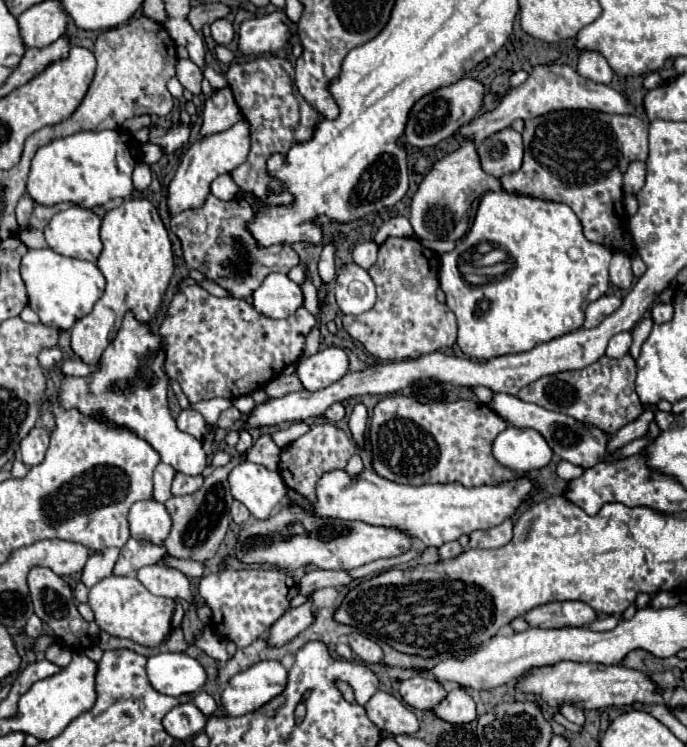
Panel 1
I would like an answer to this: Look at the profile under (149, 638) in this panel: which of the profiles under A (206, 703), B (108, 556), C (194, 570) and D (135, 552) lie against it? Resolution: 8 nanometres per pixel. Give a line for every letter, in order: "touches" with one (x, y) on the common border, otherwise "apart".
A: apart
B: touches (100, 580)
C: apart
D: touches (123, 575)

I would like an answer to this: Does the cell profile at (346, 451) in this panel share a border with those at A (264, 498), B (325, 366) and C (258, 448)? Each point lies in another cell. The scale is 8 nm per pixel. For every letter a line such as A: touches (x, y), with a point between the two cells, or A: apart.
A: touches (282, 479)
B: apart
C: touches (278, 459)

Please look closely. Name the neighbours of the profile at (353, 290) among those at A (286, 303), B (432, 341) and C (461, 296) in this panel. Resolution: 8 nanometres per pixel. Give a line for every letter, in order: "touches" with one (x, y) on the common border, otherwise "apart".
A: apart
B: touches (375, 295)
C: apart

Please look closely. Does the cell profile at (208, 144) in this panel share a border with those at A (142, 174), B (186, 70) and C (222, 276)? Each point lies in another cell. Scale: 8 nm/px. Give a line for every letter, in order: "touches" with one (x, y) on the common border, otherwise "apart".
A: apart
B: apart
C: touches (191, 209)

